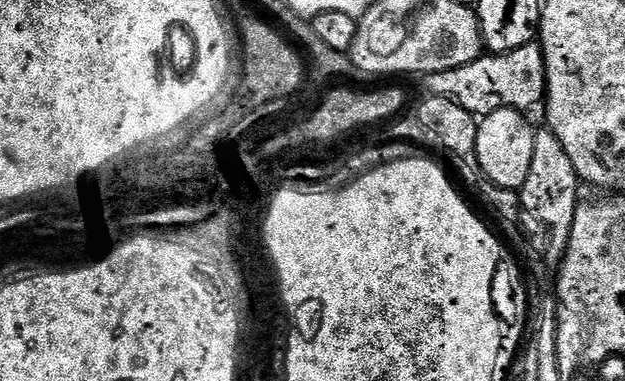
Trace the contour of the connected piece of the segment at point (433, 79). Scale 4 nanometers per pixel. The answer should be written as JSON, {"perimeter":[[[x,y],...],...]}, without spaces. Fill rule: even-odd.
{"perimeter":[[[525,44],[511,52],[483,54],[470,65],[427,75],[424,82],[430,87],[429,95],[448,98],[464,106],[474,118],[487,116],[501,108],[527,110],[537,104],[539,107],[546,94],[546,57],[540,44]]]}

